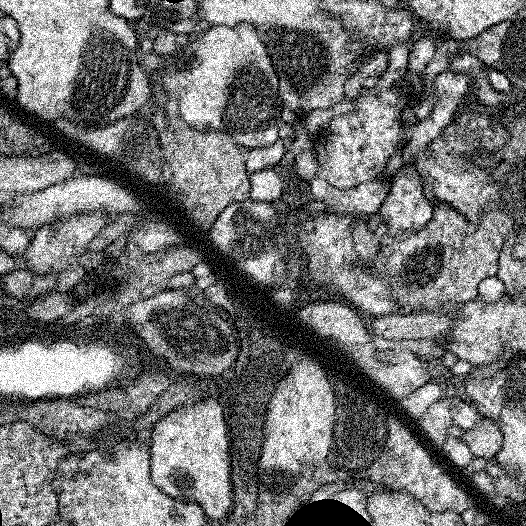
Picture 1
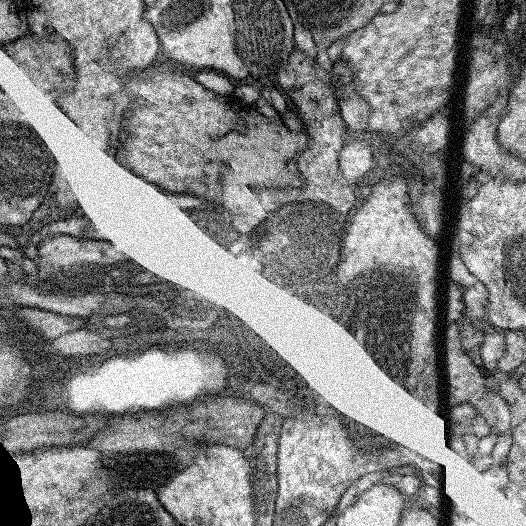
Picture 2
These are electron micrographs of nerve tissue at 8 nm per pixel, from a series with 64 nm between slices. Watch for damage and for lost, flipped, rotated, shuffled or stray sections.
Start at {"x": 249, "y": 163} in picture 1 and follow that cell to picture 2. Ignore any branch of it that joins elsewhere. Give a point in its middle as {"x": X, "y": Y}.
{"x": 247, "y": 95}

